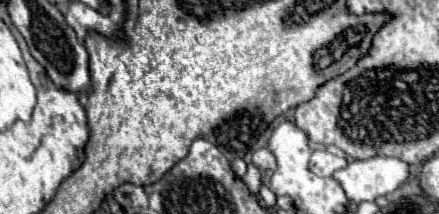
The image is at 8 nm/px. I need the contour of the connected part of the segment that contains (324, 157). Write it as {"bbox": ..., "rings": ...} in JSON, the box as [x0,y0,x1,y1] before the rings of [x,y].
{"bbox":[310,151,348,177],"rings":[[[314,151],[310,159],[310,169],[320,177],[330,177],[334,171],[346,167],[348,161],[344,157],[332,155],[328,151]]]}

